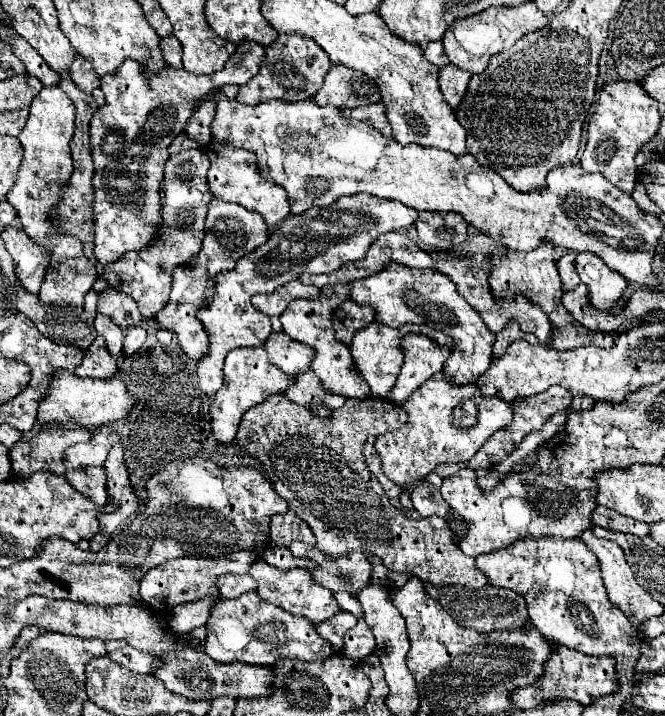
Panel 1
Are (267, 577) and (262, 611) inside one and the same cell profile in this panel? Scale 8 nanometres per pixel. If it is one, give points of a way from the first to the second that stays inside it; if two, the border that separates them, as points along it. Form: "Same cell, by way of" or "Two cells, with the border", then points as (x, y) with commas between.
Two cells, with the border (257, 593), (263, 600), (272, 602), (275, 606), (285, 609), (291, 614), (306, 616), (316, 625)

